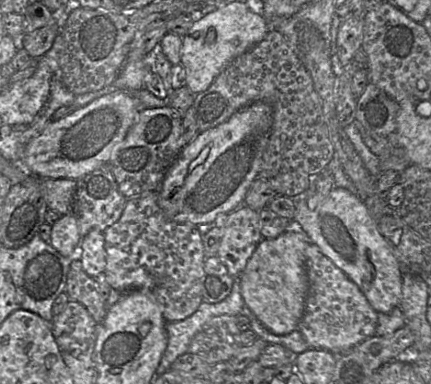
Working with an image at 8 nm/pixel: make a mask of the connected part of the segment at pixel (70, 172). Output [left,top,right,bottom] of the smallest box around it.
[23,90,146,181]

